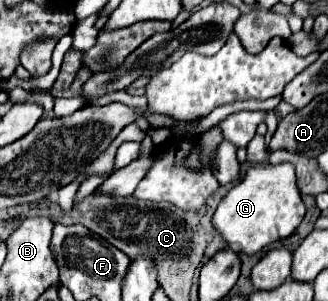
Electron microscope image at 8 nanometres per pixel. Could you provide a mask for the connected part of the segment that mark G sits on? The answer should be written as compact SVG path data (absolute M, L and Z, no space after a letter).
M291 163L251 165L245 177L221 199L213 225L237 253L255 255L265 245L289 237L305 217L305 205L297 187L295 167Z

